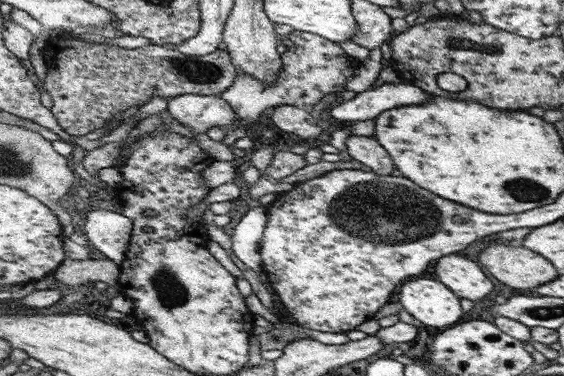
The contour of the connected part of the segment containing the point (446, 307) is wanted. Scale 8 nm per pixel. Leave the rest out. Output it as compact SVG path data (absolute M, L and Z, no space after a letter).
M425 277L407 281L397 300L405 311L429 327L450 328L463 317L461 301L441 281Z

